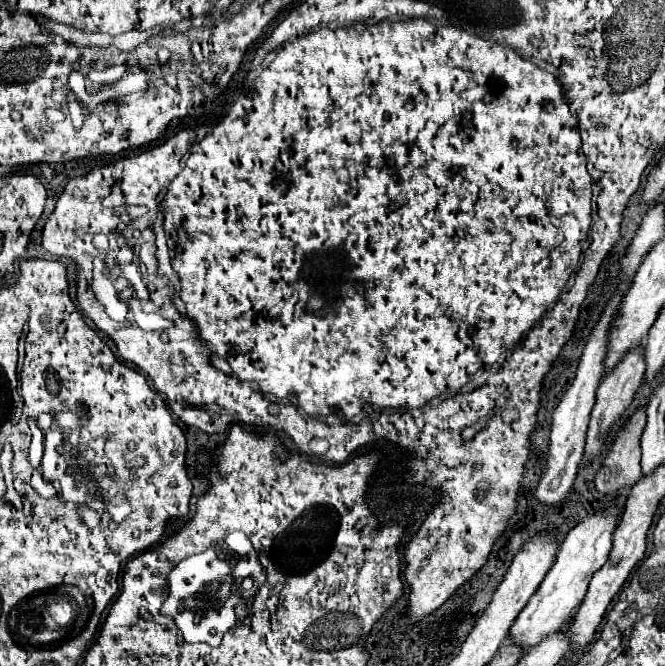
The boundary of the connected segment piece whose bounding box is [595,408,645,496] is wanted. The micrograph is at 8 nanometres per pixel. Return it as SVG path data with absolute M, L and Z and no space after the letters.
M645 408L637 410L619 432L609 456L595 476L595 488L601 496L617 494L637 484L641 474L641 432L645 428Z

